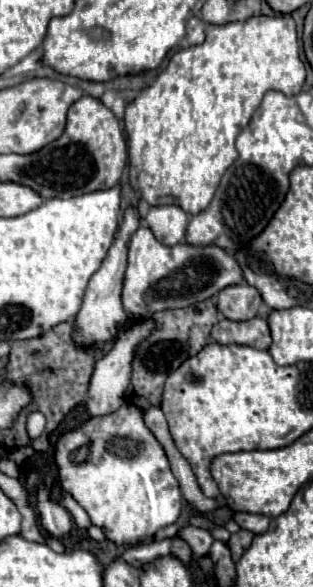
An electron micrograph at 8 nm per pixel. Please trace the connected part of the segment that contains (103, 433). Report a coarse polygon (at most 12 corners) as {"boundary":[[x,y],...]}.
{"boundary":[[133,404],[57,440],[69,492],[107,540],[153,540],[181,512]]}

